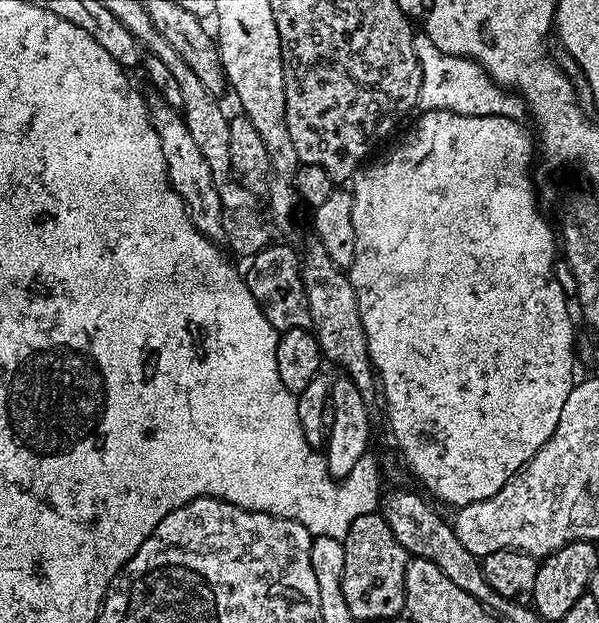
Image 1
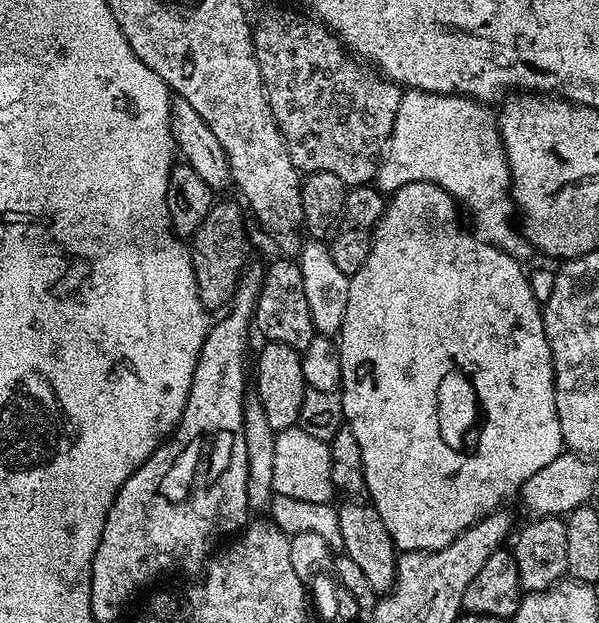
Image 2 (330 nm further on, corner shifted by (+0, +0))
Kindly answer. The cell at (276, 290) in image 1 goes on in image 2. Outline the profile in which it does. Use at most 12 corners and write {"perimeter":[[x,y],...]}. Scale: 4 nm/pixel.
{"perimeter":[[299,263],[264,268],[254,328],[302,353],[318,333]]}

